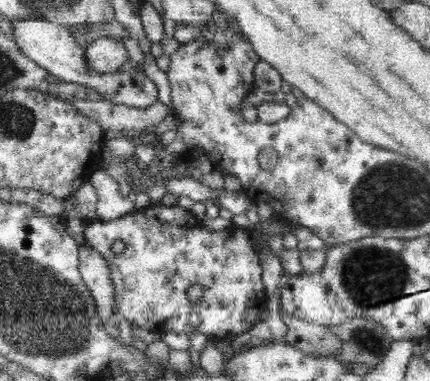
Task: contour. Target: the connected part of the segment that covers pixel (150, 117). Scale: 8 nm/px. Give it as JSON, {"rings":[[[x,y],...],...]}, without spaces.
{"rings":[[[42,87],[39,88],[39,91],[47,97],[55,97],[55,99],[73,104],[79,113],[98,122],[104,131],[124,131],[126,133],[142,131],[145,126],[163,122],[171,112],[168,105],[159,100],[150,107],[139,109],[126,104],[113,104],[107,100],[90,101],[79,98],[63,98],[56,94],[50,94]]]}

